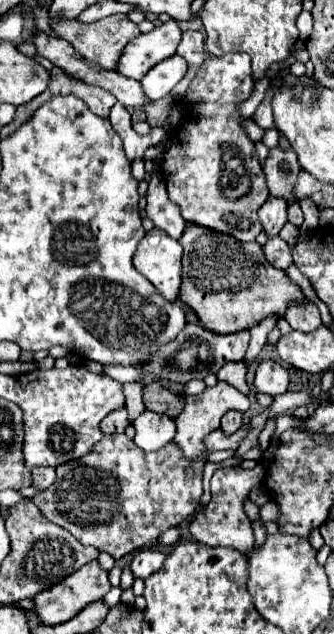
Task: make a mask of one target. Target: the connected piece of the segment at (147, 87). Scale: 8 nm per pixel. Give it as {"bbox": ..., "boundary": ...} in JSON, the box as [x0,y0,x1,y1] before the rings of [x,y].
{"bbox":[140,54,188,102],"boundary":[[[178,54],[156,64],[152,70],[146,72],[146,76],[140,80],[144,96],[148,102],[156,102],[170,94],[170,90],[186,76],[188,64]]]}

